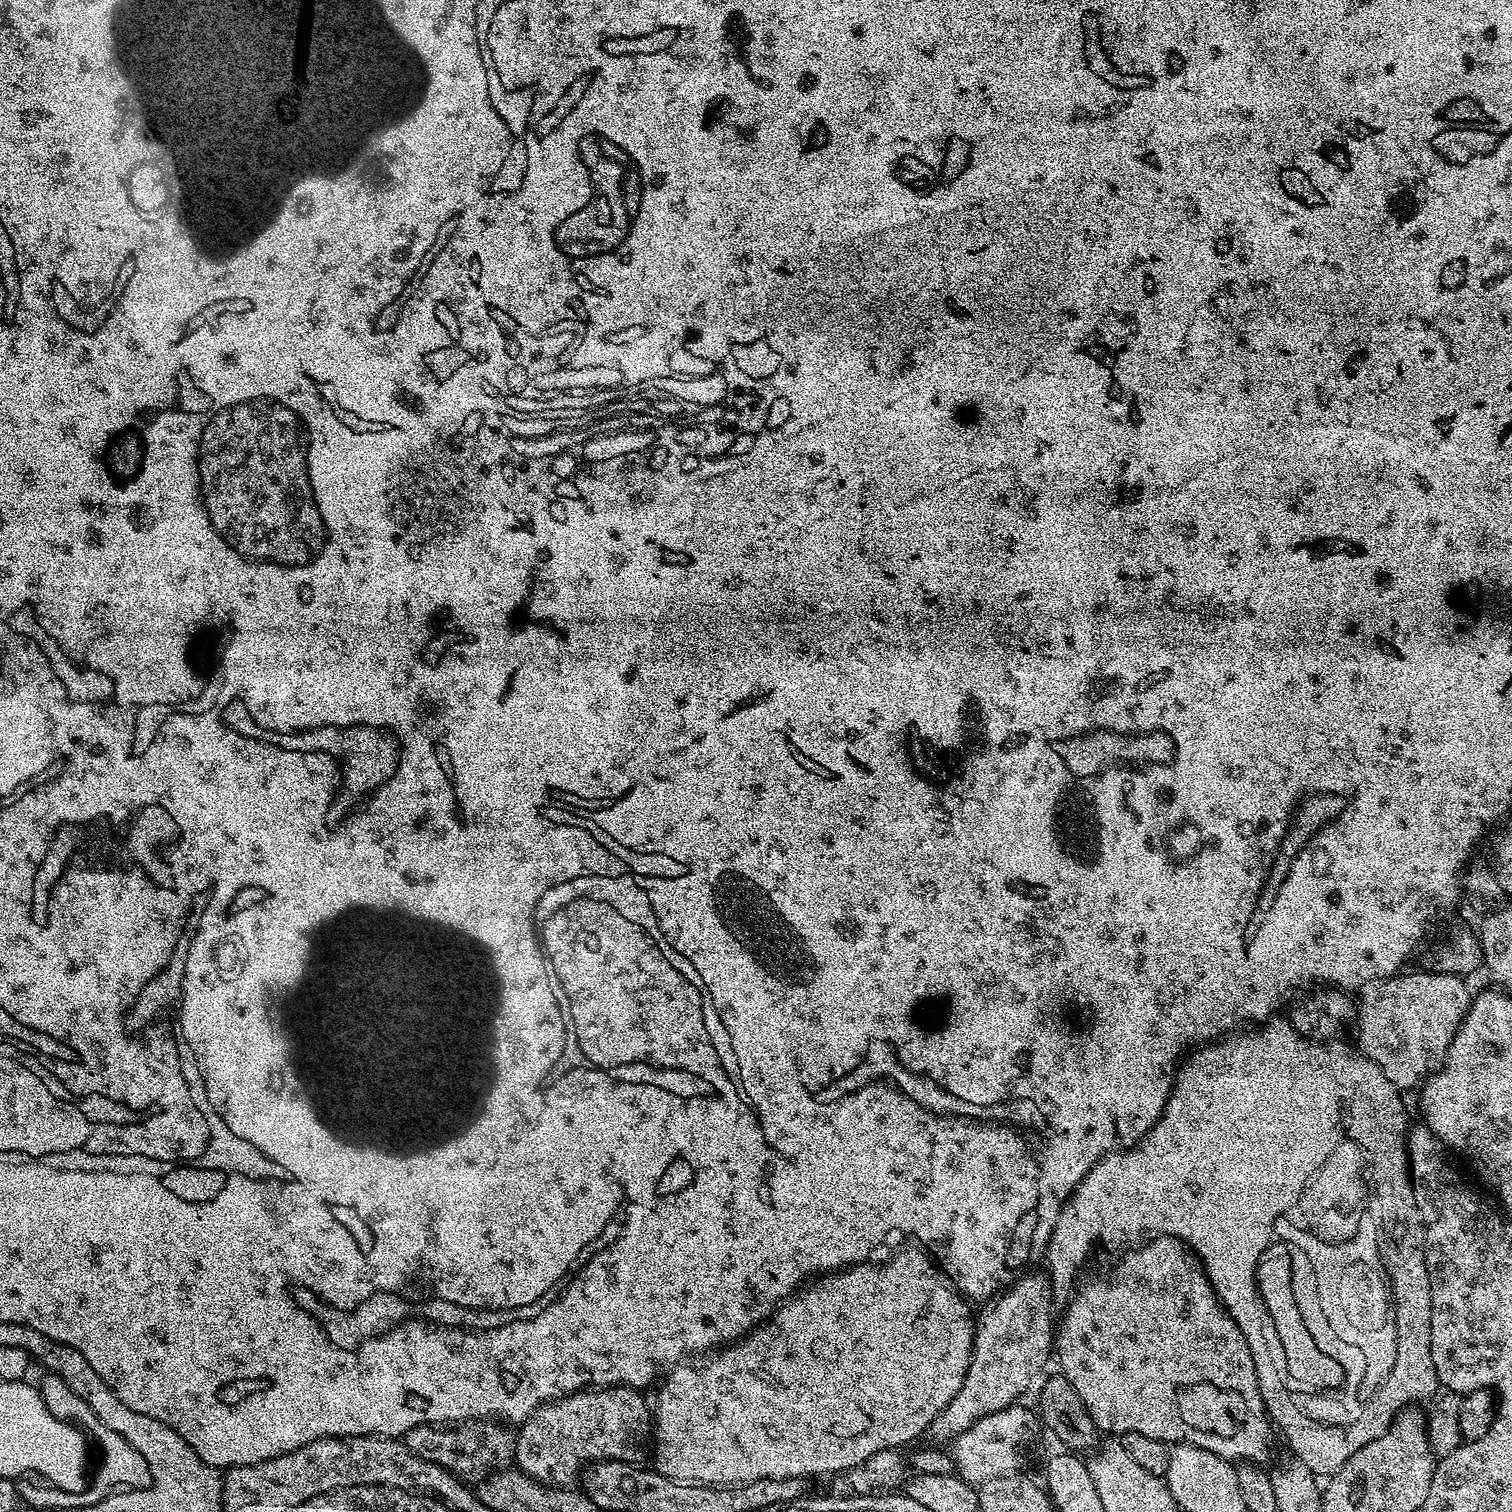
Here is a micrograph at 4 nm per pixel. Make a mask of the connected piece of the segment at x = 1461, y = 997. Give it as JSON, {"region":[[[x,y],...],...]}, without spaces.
{"region":[[[1431,970],[1404,975],[1383,981],[1379,985],[1380,992],[1365,998],[1364,1005],[1360,1008],[1360,1029],[1356,1032],[1356,1040],[1360,1043],[1359,1051],[1376,1063],[1378,1070],[1382,1070],[1382,1074],[1386,1074],[1386,1078],[1390,1078],[1394,1086],[1401,1090],[1419,1089],[1432,1075],[1432,1063],[1436,1059],[1437,1063],[1447,1052],[1474,996],[1473,989],[1468,989],[1469,981],[1462,976],[1451,976],[1445,972]]]}

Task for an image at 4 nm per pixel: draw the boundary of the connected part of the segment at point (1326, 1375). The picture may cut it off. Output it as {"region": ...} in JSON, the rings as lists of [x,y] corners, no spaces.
{"region":[[[1273,1250],[1270,1254],[1262,1256],[1258,1270],[1257,1295],[1262,1296],[1262,1304],[1265,1304],[1265,1311],[1272,1312],[1270,1320],[1274,1316],[1276,1326],[1278,1326],[1277,1340],[1284,1354],[1284,1366],[1279,1370],[1282,1380],[1279,1387],[1285,1395],[1296,1396],[1296,1394],[1324,1394],[1326,1390],[1339,1389],[1344,1383],[1344,1371],[1334,1358],[1330,1358],[1325,1351],[1316,1346],[1316,1338],[1308,1328],[1308,1322],[1304,1320],[1302,1312],[1298,1312],[1293,1301],[1280,1300],[1284,1296],[1284,1288],[1292,1288],[1294,1281],[1290,1278],[1290,1266],[1288,1266],[1288,1254],[1280,1250]]]}

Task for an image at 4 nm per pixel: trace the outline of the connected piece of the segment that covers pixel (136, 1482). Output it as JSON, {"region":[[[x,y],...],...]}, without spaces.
{"region":[[[44,1374],[40,1382],[38,1381],[38,1389],[42,1399],[45,1400],[45,1406],[54,1415],[83,1430],[94,1441],[95,1447],[100,1447],[100,1469],[95,1469],[89,1482],[89,1490],[87,1495],[83,1495],[83,1500],[96,1504],[117,1490],[150,1487],[152,1475],[146,1458],[142,1458],[142,1454],[138,1450],[134,1450],[134,1446],[130,1446],[130,1442],[126,1442],[126,1438],[122,1438],[122,1434],[118,1434],[118,1430],[110,1430],[110,1426],[102,1423],[102,1418],[98,1418],[98,1414],[94,1414],[90,1410],[90,1406],[86,1406],[86,1401],[78,1398],[78,1394],[74,1394],[74,1390],[70,1390],[70,1386],[66,1386],[66,1382],[62,1382],[62,1378]]]}

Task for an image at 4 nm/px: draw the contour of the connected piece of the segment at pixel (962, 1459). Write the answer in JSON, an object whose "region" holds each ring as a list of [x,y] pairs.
{"region":[[[1017,1402],[994,1414],[986,1414],[986,1418],[978,1418],[974,1426],[951,1441],[950,1453],[961,1480],[979,1486],[994,1478],[1015,1476],[1023,1469],[1020,1467],[1024,1464],[1024,1451],[1036,1436],[1038,1416],[1031,1407],[1023,1408],[1022,1405],[1023,1403]]]}

